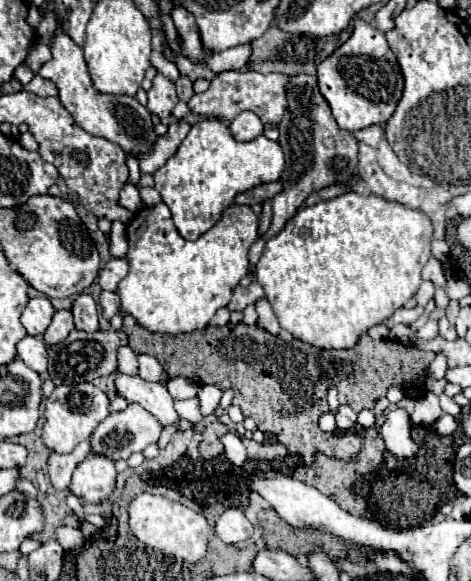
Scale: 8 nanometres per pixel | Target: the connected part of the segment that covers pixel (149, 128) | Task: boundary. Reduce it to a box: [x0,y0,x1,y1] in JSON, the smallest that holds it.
[38,27,158,159]

